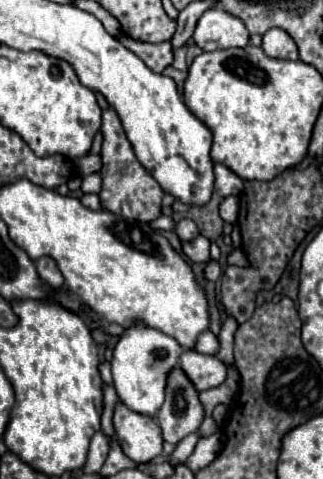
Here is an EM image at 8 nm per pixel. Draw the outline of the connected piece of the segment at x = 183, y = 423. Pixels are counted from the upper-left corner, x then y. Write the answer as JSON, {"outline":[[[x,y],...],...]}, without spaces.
{"outline":[[[177,367],[169,373],[165,403],[157,413],[157,423],[163,431],[163,439],[177,445],[189,433],[195,433],[203,421],[203,405],[197,399],[197,391],[185,373]]]}

